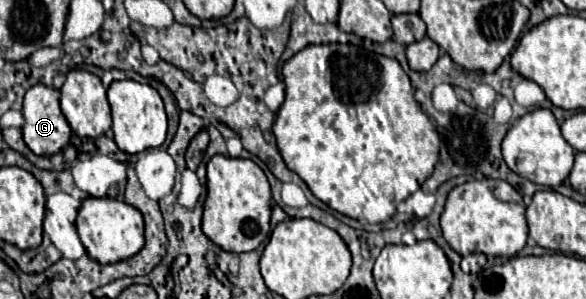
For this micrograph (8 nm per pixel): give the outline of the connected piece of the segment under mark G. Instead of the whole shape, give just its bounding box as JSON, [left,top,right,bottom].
[22,85,70,155]

